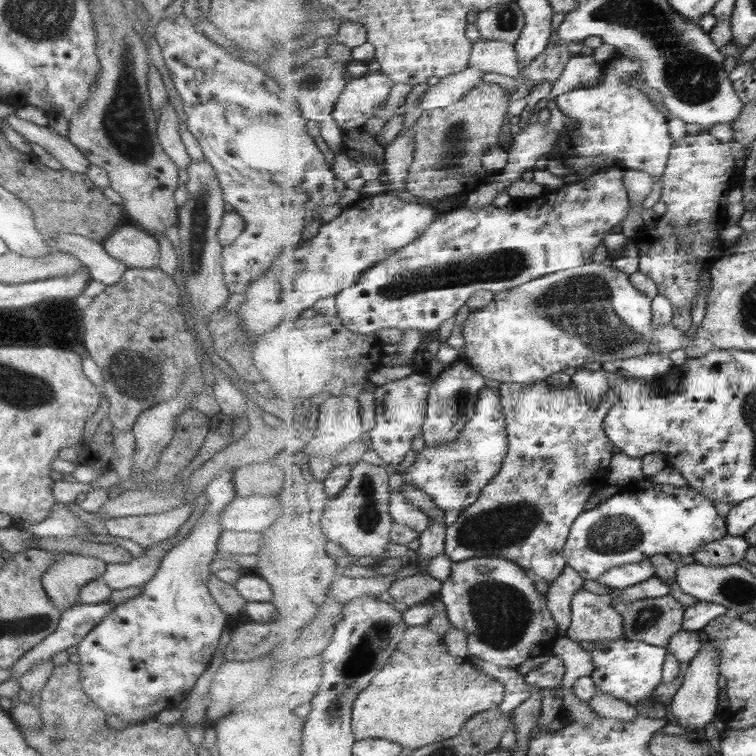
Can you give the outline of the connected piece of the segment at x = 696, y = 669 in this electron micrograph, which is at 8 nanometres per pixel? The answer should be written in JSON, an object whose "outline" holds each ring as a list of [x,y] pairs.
{"outline":[[[708,636],[708,641],[702,646],[702,650],[699,650],[699,656],[690,663],[682,686],[668,707],[673,723],[694,731],[696,728],[703,728],[707,722],[715,720],[718,716],[717,708],[719,708],[719,692],[721,692],[719,688],[720,666],[721,656]]]}

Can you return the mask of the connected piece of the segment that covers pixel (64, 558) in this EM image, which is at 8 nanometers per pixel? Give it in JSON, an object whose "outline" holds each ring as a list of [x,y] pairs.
{"outline":[[[58,553],[41,582],[49,602],[59,613],[78,603],[80,588],[99,578],[106,564],[87,555]]]}

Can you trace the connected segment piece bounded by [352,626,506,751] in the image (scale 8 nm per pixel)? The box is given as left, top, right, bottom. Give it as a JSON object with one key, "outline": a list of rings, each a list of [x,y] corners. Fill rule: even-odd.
{"outline":[[[428,626],[409,627],[398,650],[381,669],[379,678],[356,700],[352,727],[359,741],[389,739],[409,751],[457,736],[477,713],[499,707],[505,697],[505,685],[483,674],[475,661],[451,655],[441,634],[435,634]]]}

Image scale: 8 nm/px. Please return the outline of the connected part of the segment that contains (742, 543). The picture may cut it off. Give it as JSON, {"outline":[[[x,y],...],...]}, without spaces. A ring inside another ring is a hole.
{"outline":[[[729,536],[703,545],[692,554],[694,562],[703,566],[733,566],[745,558],[750,543],[744,536]]]}

